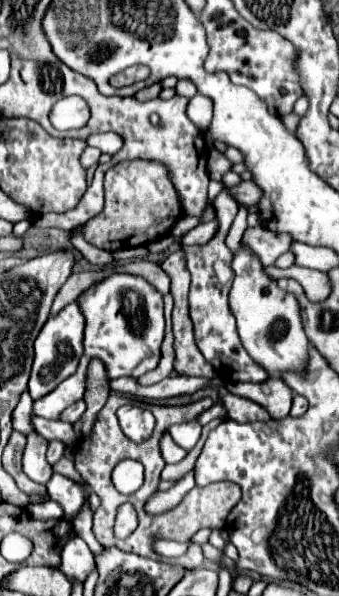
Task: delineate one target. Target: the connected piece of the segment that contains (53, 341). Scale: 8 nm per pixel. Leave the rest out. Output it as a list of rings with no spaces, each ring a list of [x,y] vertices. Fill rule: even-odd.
[[[68,304],[64,310],[60,310],[56,316],[50,316],[48,322],[44,324],[44,328],[40,330],[36,342],[34,342],[34,364],[32,364],[32,374],[30,374],[30,382],[28,382],[28,392],[30,396],[42,398],[44,394],[52,392],[62,380],[66,380],[68,376],[72,376],[78,368],[78,362],[82,358],[84,346],[82,346],[82,332],[84,332],[84,316],[78,308],[78,304]]]

